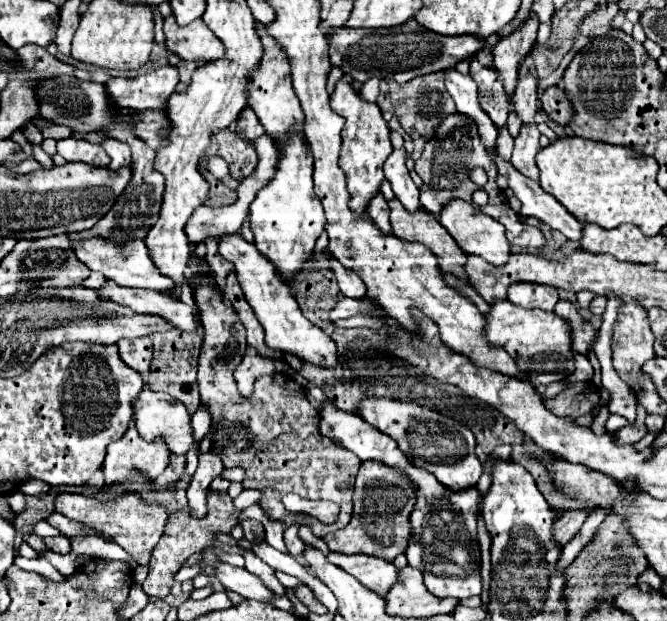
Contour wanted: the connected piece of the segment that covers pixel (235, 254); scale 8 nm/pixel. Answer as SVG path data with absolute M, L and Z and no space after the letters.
M224 235L220 237L220 255L234 263L236 277L244 289L246 301L254 309L260 325L266 331L266 345L274 351L282 351L286 355L298 357L304 363L334 369L338 365L338 349L336 343L316 325L312 325L300 311L292 289L276 275L274 265L262 257L256 245L246 243L240 235Z

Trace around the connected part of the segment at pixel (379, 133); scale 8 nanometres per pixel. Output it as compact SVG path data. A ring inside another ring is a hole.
M340 79L334 87L334 93L330 95L330 107L340 113L346 119L346 125L342 129L342 153L340 153L340 169L346 175L348 181L348 191L352 195L350 207L352 211L360 213L366 209L368 201L380 191L380 183L384 179L382 165L392 153L392 143L390 143L390 129L388 123L384 121L380 107L376 103L364 101L354 87Z

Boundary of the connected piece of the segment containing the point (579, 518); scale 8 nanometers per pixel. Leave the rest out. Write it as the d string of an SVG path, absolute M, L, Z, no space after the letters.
M570 511L570 513L564 513L564 515L558 519L556 527L552 529L554 533L558 533L558 541L560 541L562 545L566 545L566 543L580 531L580 527L582 527L582 523L584 523L586 517L588 517L586 511Z

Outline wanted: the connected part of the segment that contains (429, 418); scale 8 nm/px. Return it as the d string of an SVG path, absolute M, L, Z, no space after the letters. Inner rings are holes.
M366 397L360 405L360 415L372 427L390 435L394 441L400 441L400 449L416 465L424 467L436 479L440 479L450 489L474 487L482 475L482 463L476 457L476 439L470 429L456 423L454 419L420 407L416 403L402 403L388 397ZM420 457L420 459L418 459Z

